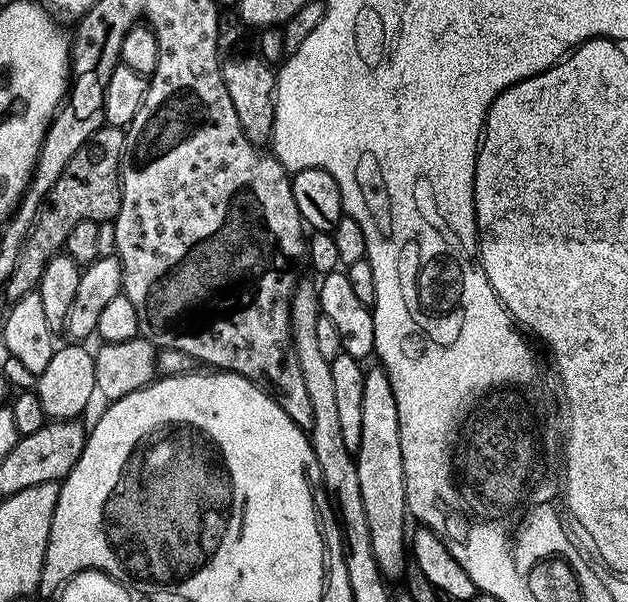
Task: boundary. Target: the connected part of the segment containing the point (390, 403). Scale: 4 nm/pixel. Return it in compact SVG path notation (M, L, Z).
M380 366L367 367L364 371L364 399L362 401L360 450L354 457L356 475L360 478L360 498L364 501L364 518L368 518L368 530L372 534L372 554L376 554L376 566L380 566L387 581L394 582L408 568L408 528L406 532L406 479L404 478L404 454L400 454L400 414L396 410L396 394L392 394L392 382Z

